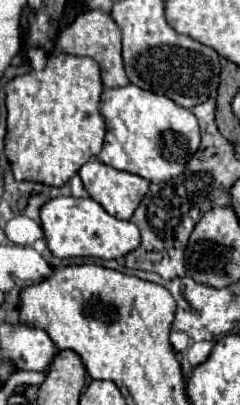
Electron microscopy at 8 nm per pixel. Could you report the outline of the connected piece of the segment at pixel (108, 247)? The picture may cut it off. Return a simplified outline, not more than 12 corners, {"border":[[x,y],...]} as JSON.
{"border":[[56,197],[40,209],[56,257],[120,259],[138,227],[90,197]]}

